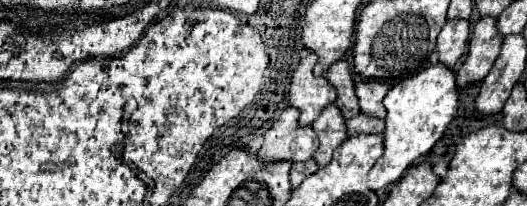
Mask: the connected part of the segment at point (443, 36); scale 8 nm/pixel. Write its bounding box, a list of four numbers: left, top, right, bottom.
[437,18,469,68]

